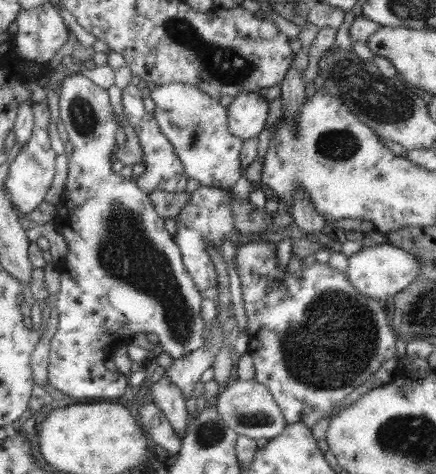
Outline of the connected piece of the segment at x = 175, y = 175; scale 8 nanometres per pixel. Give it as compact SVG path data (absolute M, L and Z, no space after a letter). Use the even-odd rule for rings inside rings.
M130 83L122 89L122 104L124 104L124 114L127 124L136 132L139 144L142 148L142 162L146 165L146 170L136 178L136 184L144 193L152 193L154 190L164 190L173 193L179 193L186 190L186 183L189 178L184 172L184 166L180 159L174 154L174 146L168 141L168 138L162 133L158 121L154 115L146 111L143 97L146 90L142 90L136 85Z

